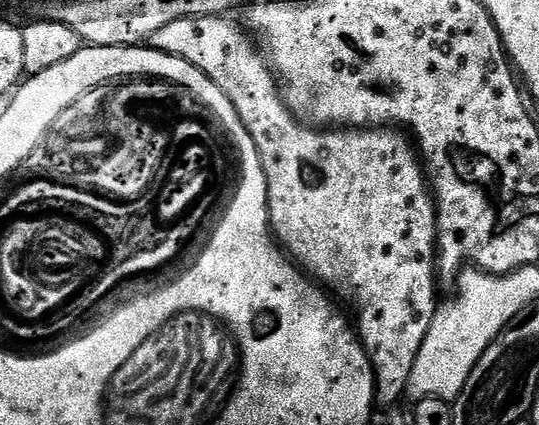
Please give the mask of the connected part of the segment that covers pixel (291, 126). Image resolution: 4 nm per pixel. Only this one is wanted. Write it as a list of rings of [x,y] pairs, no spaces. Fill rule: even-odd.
[[[226,16],[180,18],[176,22],[168,22],[168,26],[163,26],[160,30],[156,30],[156,34],[152,34],[148,44],[149,47],[156,50],[167,52],[168,54],[179,56],[188,62],[192,62],[192,66],[199,68],[208,79],[216,82],[216,86],[220,86],[220,90],[224,90],[224,94],[228,98],[228,102],[232,102],[232,106],[236,110],[240,122],[244,122],[244,126],[248,130],[252,142],[256,142],[256,150],[260,154],[260,162],[262,163],[264,178],[268,186],[270,226],[277,243],[315,281],[325,285],[339,301],[341,301],[340,299],[347,300],[354,307],[354,312],[358,315],[358,320],[356,319],[356,331],[364,341],[364,347],[370,354],[370,364],[374,367],[377,403],[379,405],[394,404],[402,395],[404,397],[407,395],[412,366],[416,362],[416,354],[420,354],[420,346],[424,346],[424,338],[432,326],[432,318],[434,317],[434,313],[438,311],[440,303],[440,297],[438,297],[439,285],[436,283],[438,210],[431,189],[428,187],[428,176],[424,171],[423,161],[420,159],[411,137],[405,131],[395,130],[390,126],[367,126],[365,128],[338,126],[333,130],[319,130],[317,128],[311,128],[309,124],[301,124],[301,122],[295,120],[294,113],[290,112],[288,106],[282,101],[282,89],[268,63],[267,57],[261,51],[258,51],[259,53],[254,52],[255,41],[252,39],[251,33],[239,21],[238,25],[236,21],[230,19],[234,18],[227,18]]]

